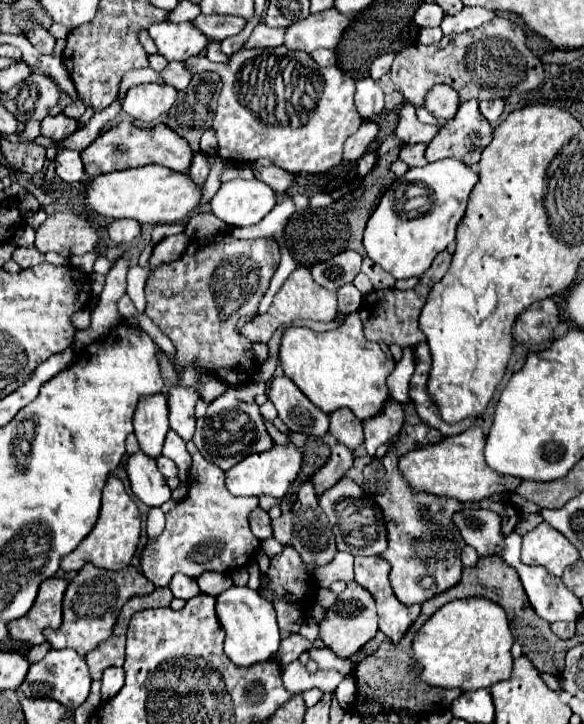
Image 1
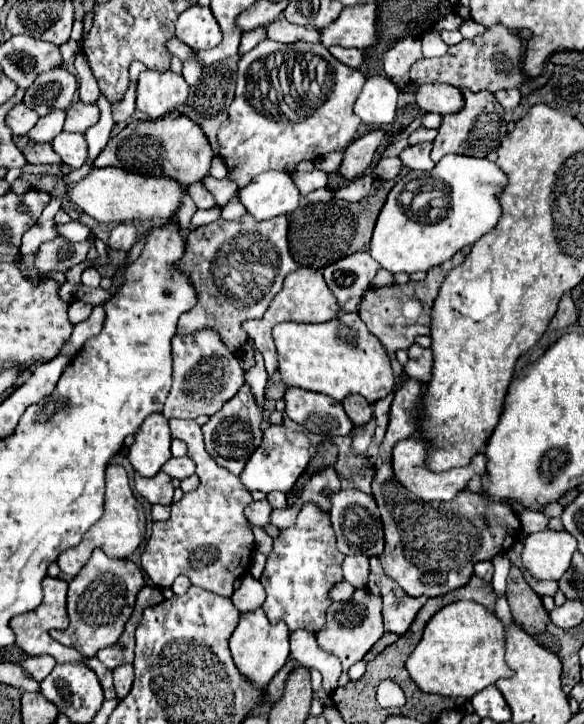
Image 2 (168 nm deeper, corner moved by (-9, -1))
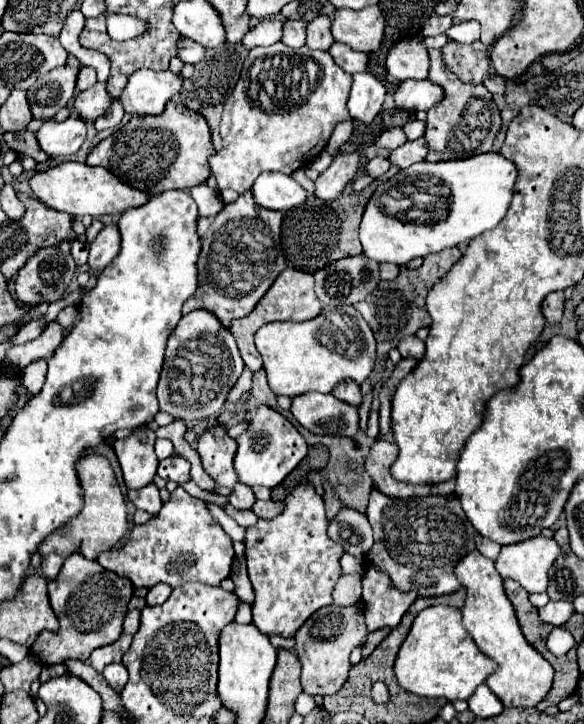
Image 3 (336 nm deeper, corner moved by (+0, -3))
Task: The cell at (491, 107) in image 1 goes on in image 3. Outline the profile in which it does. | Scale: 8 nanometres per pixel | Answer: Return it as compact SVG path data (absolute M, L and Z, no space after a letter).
M495 73L491 75L491 79L485 79L483 85L487 87L487 91L491 95L505 95L505 79L499 77L499 75L495 75Z

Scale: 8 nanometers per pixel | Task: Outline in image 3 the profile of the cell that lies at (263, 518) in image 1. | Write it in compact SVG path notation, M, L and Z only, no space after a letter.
M237 483L233 487L233 493L229 495L229 503L235 507L235 509L251 509L253 503L255 503L255 495L253 491L243 485L243 483Z

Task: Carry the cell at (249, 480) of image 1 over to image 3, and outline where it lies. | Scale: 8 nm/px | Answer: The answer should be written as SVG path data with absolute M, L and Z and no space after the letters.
M265 405L259 407L257 413L251 417L249 429L237 437L237 443L239 449L235 455L235 471L239 483L267 489L275 489L299 465L309 449L299 431L283 415Z

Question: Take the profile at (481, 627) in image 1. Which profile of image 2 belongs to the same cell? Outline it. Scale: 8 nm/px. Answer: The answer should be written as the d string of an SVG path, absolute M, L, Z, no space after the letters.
M456 601L440 609L426 623L424 635L406 661L412 681L426 693L472 699L498 679L512 677L504 661L504 629L498 617L474 601Z

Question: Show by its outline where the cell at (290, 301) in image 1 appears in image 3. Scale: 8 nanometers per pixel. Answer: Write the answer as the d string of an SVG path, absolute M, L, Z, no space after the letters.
M287 267L283 271L283 275L279 275L279 279L275 279L275 283L271 285L271 291L267 291L267 295L257 303L255 311L251 311L251 315L247 315L243 319L233 319L229 331L239 345L245 365L251 371L259 371L259 369L263 369L263 363L261 363L261 355L253 343L255 331L269 321L311 321L321 313L321 309L323 309L323 305L319 303L315 291L313 291L313 275Z

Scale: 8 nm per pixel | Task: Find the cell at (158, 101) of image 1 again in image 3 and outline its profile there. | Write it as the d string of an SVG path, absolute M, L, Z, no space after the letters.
M139 69L129 77L119 101L131 115L161 115L165 105L179 95L181 77L171 71Z

